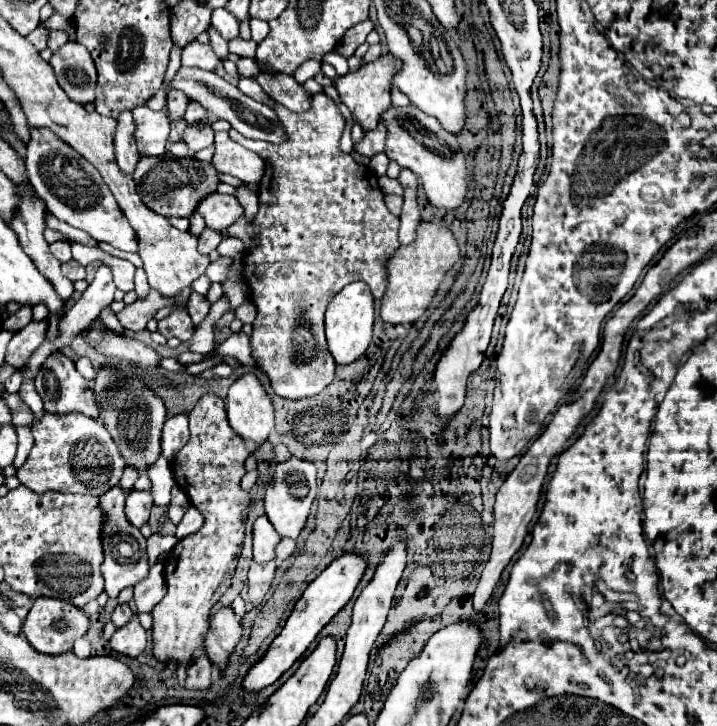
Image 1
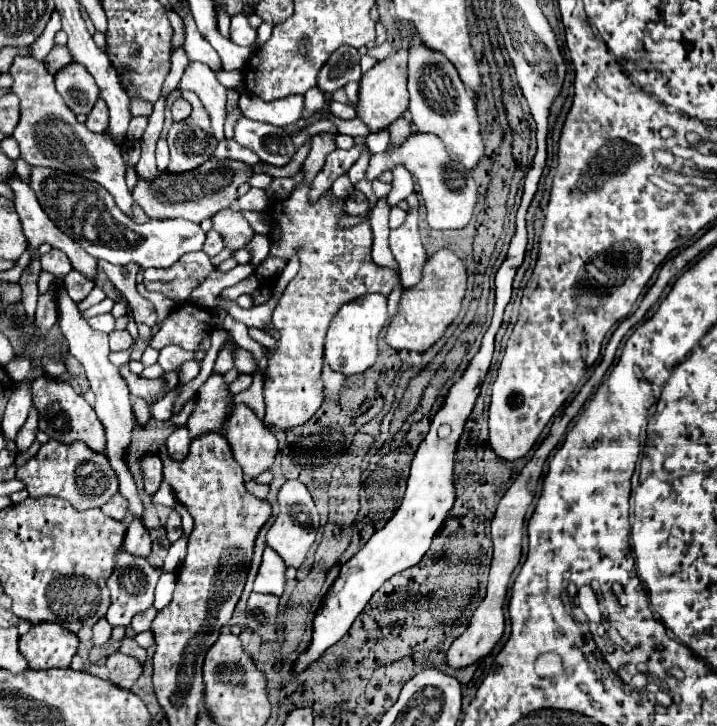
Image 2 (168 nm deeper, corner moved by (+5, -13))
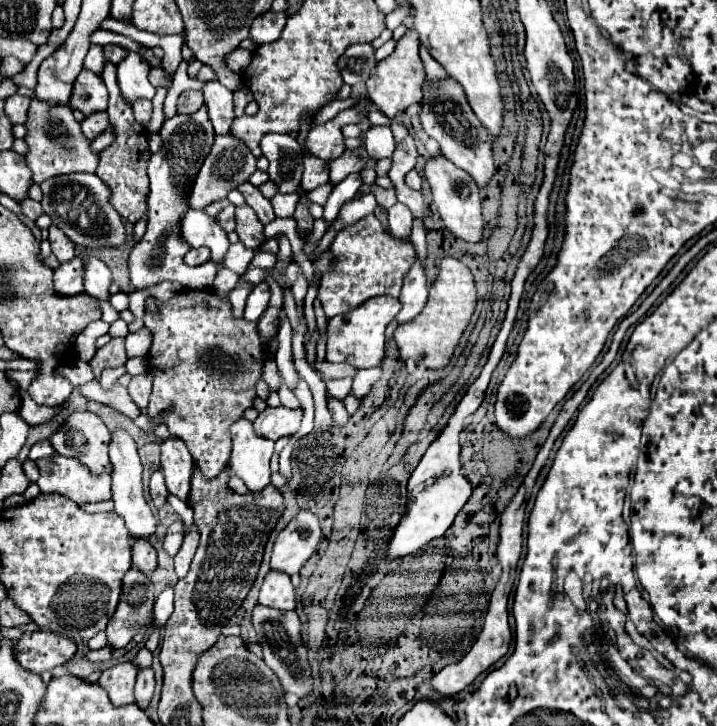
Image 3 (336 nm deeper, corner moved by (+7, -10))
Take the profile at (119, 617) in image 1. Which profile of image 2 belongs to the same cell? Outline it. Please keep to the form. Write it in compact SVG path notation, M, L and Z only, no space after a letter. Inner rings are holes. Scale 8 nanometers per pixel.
M122 637L120 639L120 649L118 651L122 651L122 653L126 653L126 655L132 655L132 657L136 657L136 659L140 659L140 663L144 663L146 661L146 649L142 649L132 637Z

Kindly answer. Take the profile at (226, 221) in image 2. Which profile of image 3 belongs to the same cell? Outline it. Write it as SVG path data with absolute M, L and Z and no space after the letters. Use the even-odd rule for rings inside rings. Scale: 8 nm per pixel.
M248 204L238 208L236 232L240 236L240 242L252 250L258 250L260 244L266 240L264 238L264 224L258 220L256 212Z

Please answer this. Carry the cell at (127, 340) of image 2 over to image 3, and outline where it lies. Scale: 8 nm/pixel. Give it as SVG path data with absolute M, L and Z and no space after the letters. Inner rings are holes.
M112 338L106 346L98 348L94 358L90 360L90 368L96 376L96 380L100 378L102 370L106 368L116 368L122 366L126 362L126 352L124 352L124 338Z

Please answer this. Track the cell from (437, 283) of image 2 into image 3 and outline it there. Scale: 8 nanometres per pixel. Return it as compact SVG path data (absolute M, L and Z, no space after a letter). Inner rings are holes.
M444 258L438 278L430 286L430 296L428 296L424 312L414 322L410 322L406 326L398 326L394 332L394 340L400 350L400 358L402 360L410 358L416 364L422 364L424 368L430 368L430 370L444 368L450 362L450 358L458 346L458 340L464 334L464 330L474 314L476 300L478 300L478 294L474 288L472 272L460 260Z

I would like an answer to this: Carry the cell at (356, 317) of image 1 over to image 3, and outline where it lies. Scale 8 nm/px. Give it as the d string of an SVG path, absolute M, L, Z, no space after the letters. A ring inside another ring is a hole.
M378 296L370 302L364 302L358 310L350 314L340 314L328 320L328 344L326 360L328 362L348 362L358 368L372 368L384 358L384 330L400 312L402 304L392 296Z

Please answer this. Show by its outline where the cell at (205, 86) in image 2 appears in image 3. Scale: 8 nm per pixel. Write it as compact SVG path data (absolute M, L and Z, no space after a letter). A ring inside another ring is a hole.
M214 80L214 82L206 82L202 92L204 92L206 108L208 108L208 114L214 124L216 134L228 134L230 126L236 118L232 90L224 88L218 80Z

